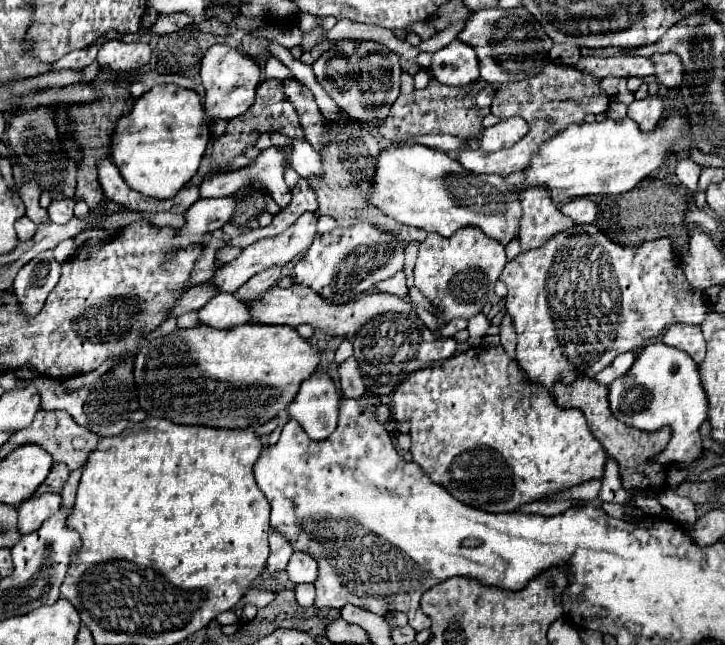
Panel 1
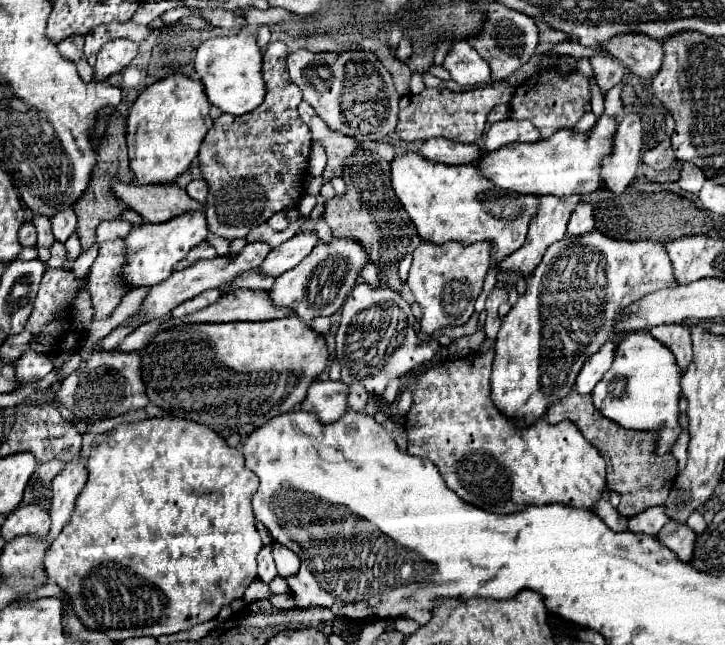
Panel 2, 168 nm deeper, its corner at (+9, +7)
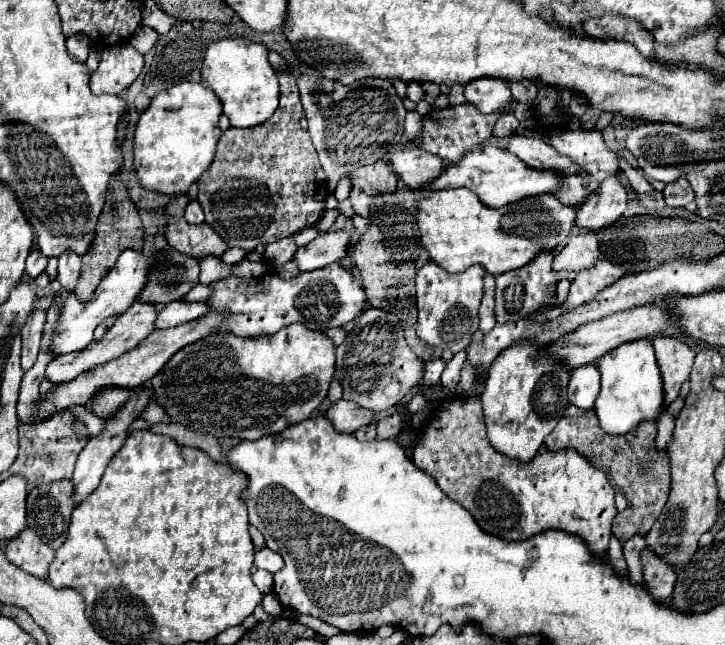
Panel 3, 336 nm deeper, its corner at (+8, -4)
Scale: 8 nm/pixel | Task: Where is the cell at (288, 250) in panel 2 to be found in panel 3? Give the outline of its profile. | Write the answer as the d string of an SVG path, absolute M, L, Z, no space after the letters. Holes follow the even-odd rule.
M330 229L326 233L320 233L306 247L298 247L292 261L298 265L300 271L314 271L342 259L346 255L348 245L350 235L344 229Z

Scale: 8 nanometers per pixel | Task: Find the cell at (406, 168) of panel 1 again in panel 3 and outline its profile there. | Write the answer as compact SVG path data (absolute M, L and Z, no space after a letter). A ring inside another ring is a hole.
M422 187L412 189L416 197L416 215L420 241L424 249L430 253L430 261L438 263L450 273L460 273L474 263L480 263L488 273L500 275L512 269L524 267L544 249L562 249L568 243L568 235L576 221L576 209L560 203L554 195L540 195L540 201L524 201L524 211L520 205L508 205L500 209L490 209L484 203L478 203L478 197L466 189L454 191L426 191Z

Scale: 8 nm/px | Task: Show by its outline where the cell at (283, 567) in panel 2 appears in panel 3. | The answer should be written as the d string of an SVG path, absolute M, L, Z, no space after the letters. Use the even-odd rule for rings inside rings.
M264 547L264 549L256 551L254 565L256 565L256 567L262 567L262 569L266 569L266 571L270 571L270 573L278 573L280 567L284 567L284 559L282 559L276 551Z

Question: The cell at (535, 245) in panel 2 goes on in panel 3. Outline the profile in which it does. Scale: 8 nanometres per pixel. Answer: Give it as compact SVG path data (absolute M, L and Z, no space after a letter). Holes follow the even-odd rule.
M542 251L542 255L536 255L534 263L528 263L518 271L508 271L506 275L496 277L496 321L498 323L516 321L538 311L544 305L552 305L556 283L560 281L552 271L554 257L556 257L554 251Z

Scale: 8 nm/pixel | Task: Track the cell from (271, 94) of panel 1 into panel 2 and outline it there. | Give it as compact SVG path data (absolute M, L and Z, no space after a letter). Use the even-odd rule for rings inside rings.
M277 42L277 52L265 52L263 76L267 94L261 108L255 108L245 116L223 114L215 120L201 144L199 168L209 186L205 202L207 226L221 238L245 238L249 228L299 204L313 140L309 126L297 114L301 90L287 74L287 56L285 42Z

